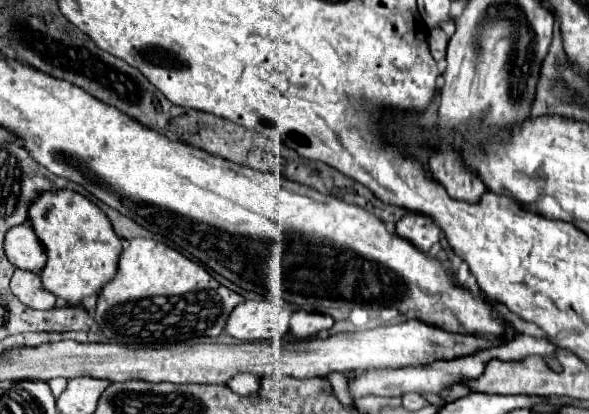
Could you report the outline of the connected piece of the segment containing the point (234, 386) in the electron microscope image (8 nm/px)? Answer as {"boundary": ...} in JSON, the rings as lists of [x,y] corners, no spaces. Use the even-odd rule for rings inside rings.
{"boundary":[[[243,372],[243,374],[233,376],[231,380],[227,380],[227,386],[229,386],[233,392],[241,394],[241,396],[249,396],[249,394],[253,394],[253,392],[259,388],[259,378],[255,378],[253,374]]]}

